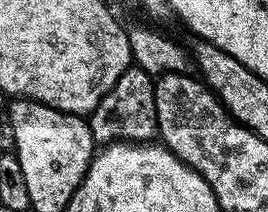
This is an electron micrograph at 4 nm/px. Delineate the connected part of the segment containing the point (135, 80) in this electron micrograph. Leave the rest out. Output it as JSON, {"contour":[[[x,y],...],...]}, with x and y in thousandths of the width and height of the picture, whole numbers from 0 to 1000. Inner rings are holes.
{"contour":[[[504,311],[478,316],[455,349],[455,368],[440,368],[440,387],[410,406],[381,481],[366,481],[366,500],[325,552],[347,665],[373,689],[437,670],[545,679],[578,665],[590,642],[582,594],[590,500],[575,481],[578,420],[582,377],[560,344]]]}

